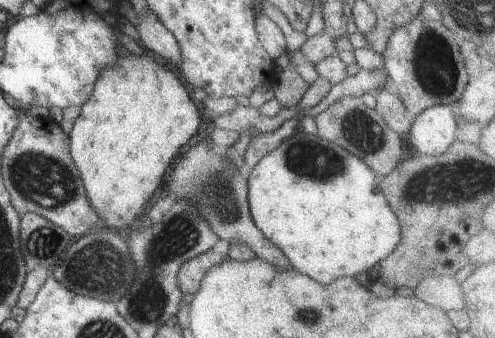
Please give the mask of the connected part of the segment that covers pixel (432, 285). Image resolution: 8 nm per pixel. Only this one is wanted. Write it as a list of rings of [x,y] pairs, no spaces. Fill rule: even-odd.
[[[425,277],[414,288],[415,297],[447,313],[452,310],[462,311],[463,291],[457,281],[451,283],[447,277]]]

